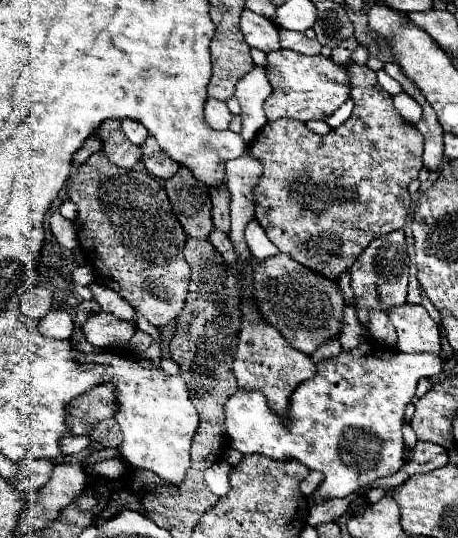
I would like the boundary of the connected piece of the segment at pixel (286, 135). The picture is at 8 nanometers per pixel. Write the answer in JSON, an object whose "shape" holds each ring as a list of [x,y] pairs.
{"shape":[[[350,64],[348,70],[354,100],[354,112],[348,122],[320,136],[310,132],[300,120],[280,118],[268,122],[250,148],[264,164],[264,174],[254,190],[256,220],[280,252],[328,280],[338,280],[374,238],[386,236],[406,224],[410,206],[408,182],[418,178],[424,150],[422,134],[396,112],[392,96],[378,84],[376,72],[364,64]]]}

